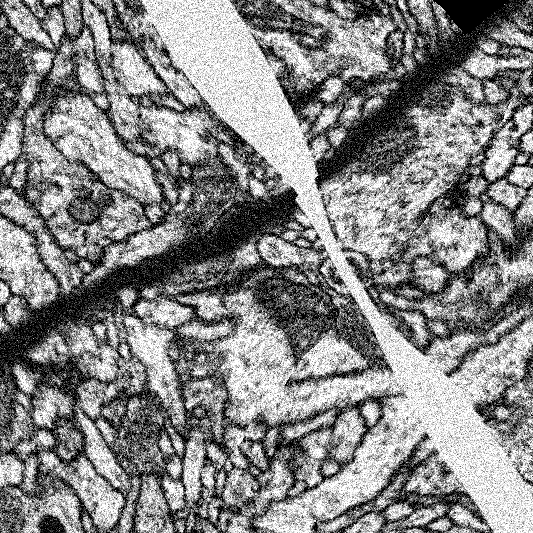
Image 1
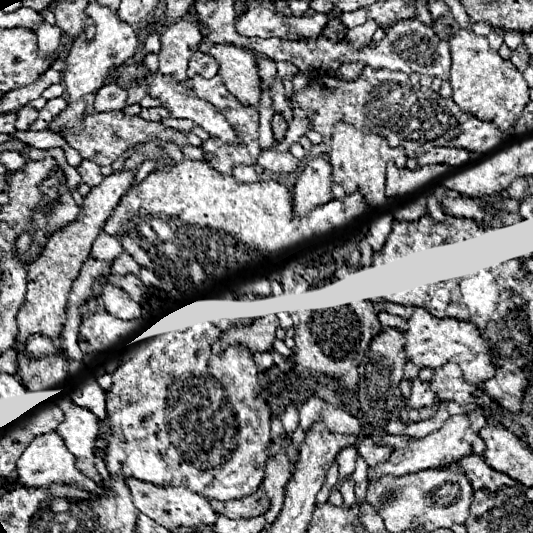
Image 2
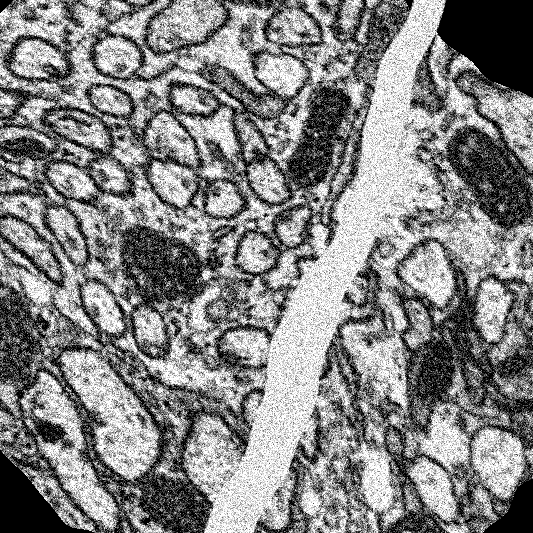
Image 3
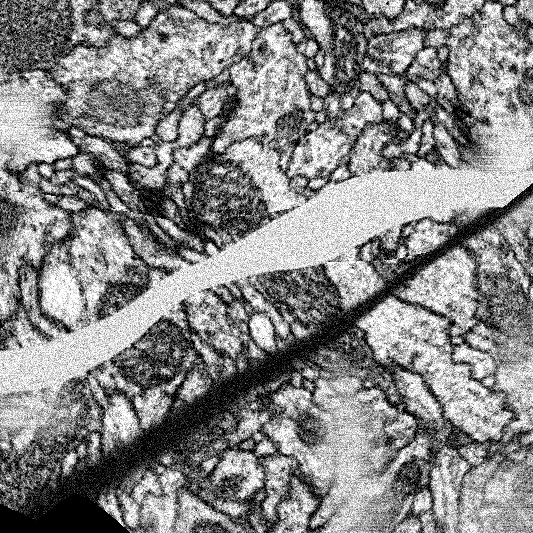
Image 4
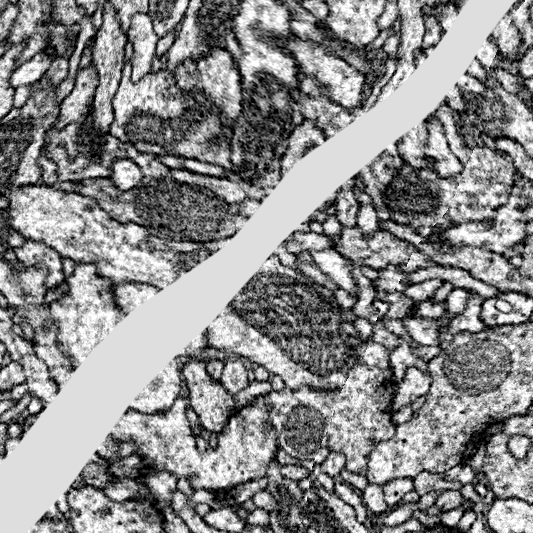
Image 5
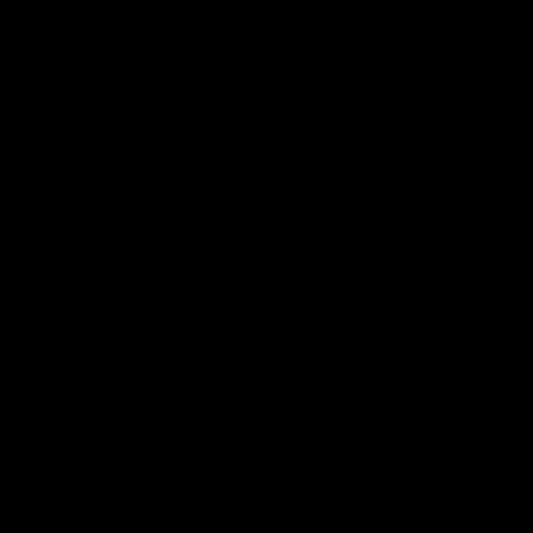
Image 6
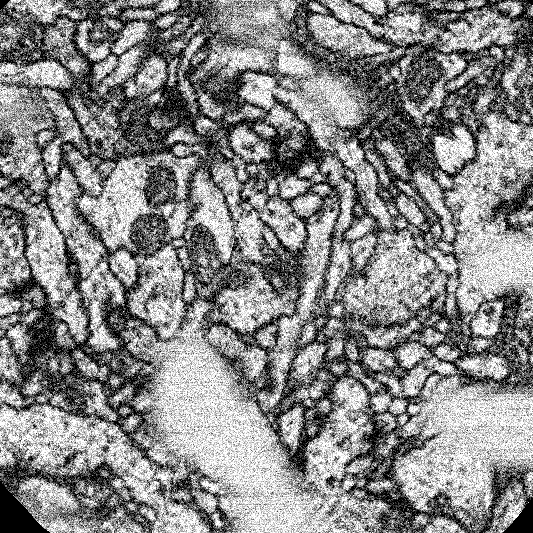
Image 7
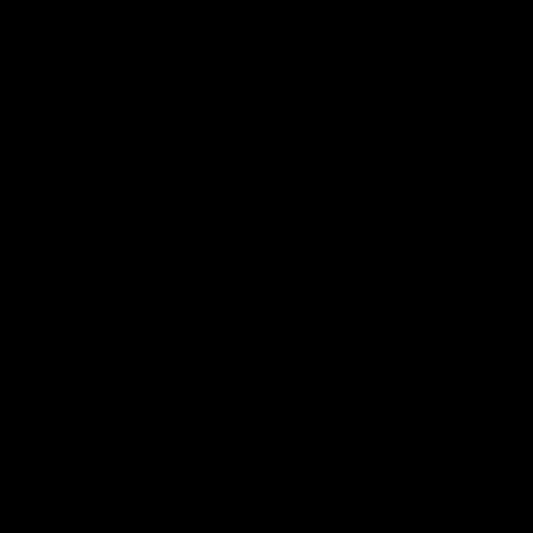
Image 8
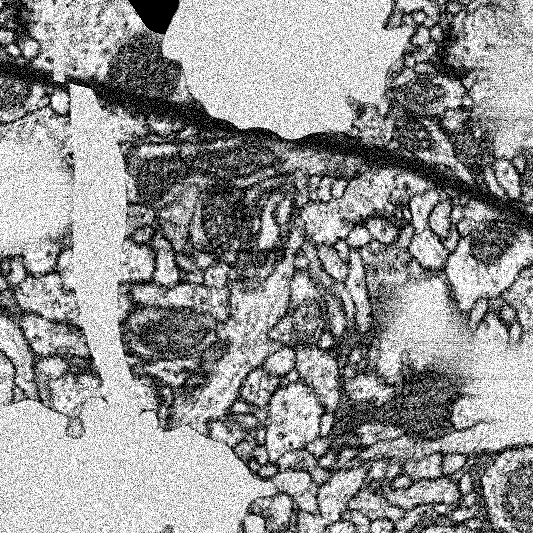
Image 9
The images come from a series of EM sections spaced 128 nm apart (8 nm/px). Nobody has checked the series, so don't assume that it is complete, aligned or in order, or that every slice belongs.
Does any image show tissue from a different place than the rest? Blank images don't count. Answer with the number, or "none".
3

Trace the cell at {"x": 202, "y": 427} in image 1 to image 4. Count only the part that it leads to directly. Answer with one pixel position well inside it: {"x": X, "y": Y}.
{"x": 387, "y": 53}

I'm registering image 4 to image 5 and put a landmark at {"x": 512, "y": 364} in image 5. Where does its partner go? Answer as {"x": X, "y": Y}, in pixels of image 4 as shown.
{"x": 75, "y": 88}

